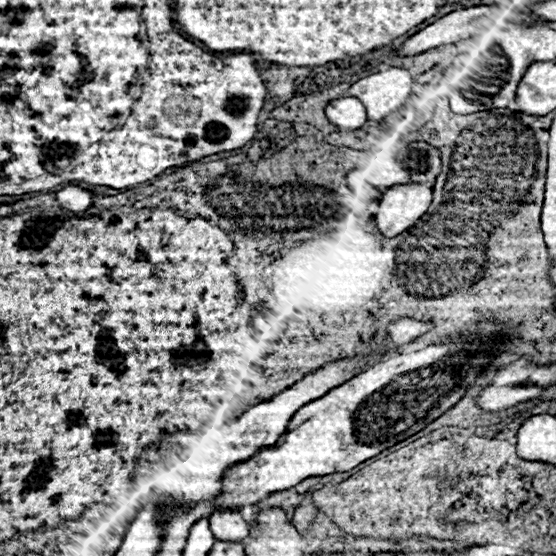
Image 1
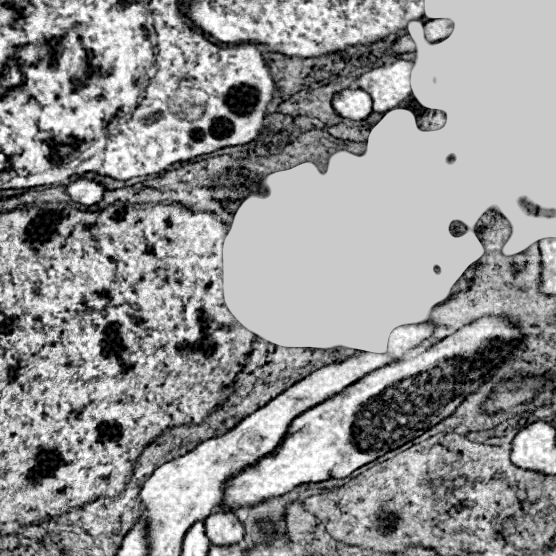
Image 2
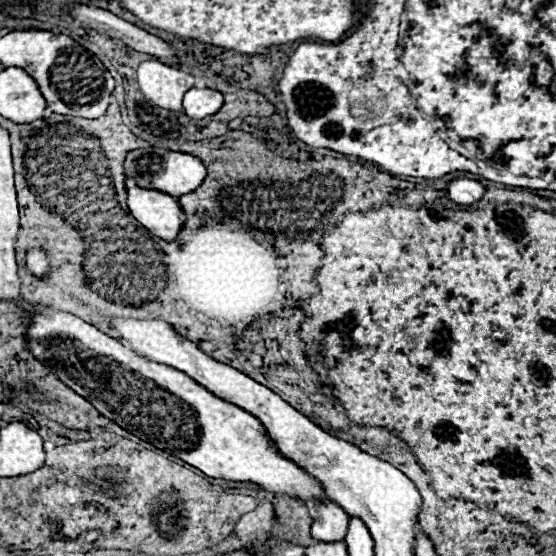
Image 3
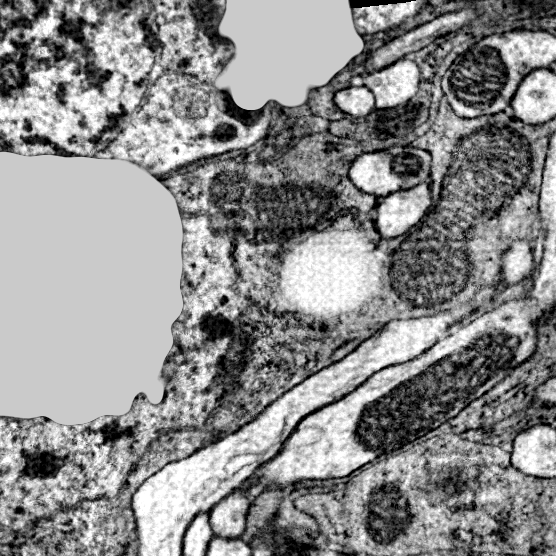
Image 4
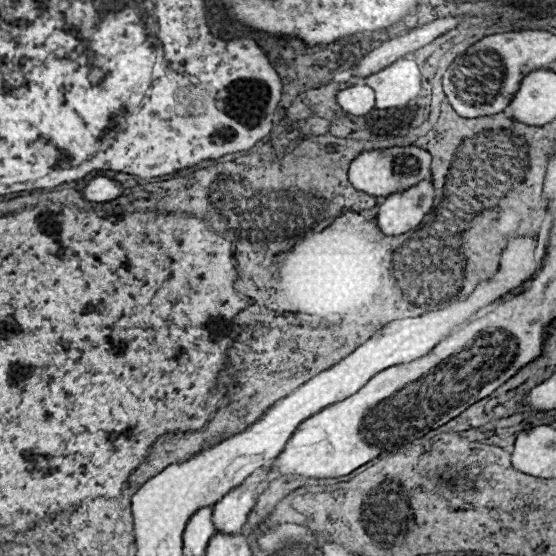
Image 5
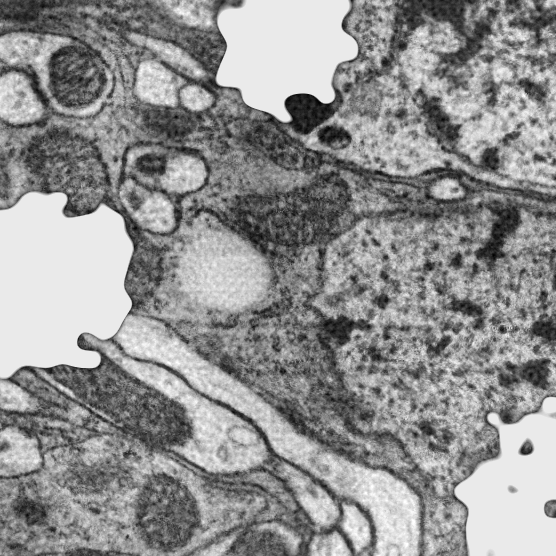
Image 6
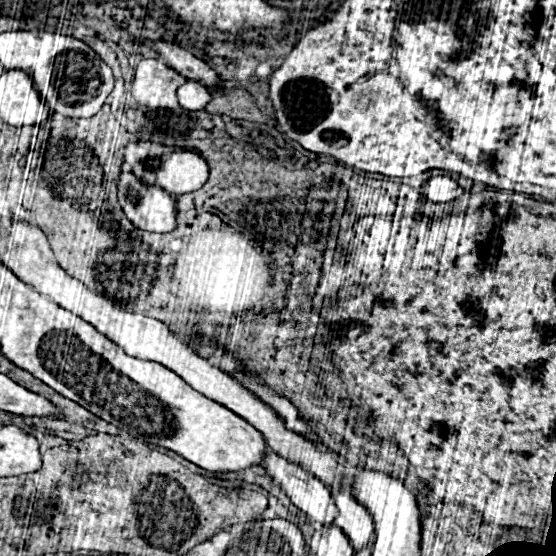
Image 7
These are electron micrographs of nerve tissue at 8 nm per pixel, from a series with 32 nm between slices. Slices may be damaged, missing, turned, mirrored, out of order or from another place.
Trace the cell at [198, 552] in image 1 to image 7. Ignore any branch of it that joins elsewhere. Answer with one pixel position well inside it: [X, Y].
[353, 521]

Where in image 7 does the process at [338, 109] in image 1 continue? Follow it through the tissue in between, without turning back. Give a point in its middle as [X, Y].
[192, 97]

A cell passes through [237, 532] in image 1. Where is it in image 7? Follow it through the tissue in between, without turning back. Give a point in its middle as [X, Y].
[310, 496]

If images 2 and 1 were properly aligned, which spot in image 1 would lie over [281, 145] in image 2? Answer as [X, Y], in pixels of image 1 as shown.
[276, 152]

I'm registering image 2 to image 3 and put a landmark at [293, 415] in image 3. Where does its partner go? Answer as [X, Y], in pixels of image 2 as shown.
[262, 415]

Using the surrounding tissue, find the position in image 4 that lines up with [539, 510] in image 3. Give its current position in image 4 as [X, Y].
[16, 510]

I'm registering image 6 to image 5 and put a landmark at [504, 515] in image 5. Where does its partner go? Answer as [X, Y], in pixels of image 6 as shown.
[51, 515]

